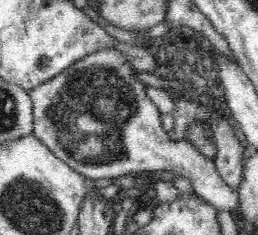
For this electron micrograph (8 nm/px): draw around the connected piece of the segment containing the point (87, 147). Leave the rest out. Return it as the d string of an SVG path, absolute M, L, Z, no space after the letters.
M106 46L88 52L56 77L42 83L30 92L34 103L34 136L50 148L56 157L86 178L92 180L121 176L136 176L144 171L170 171L192 183L194 192L220 211L236 211L242 207L238 190L229 187L219 175L215 161L202 155L186 142L172 140L162 127L162 113L146 93L148 85L140 81L138 70L124 52L115 46Z

